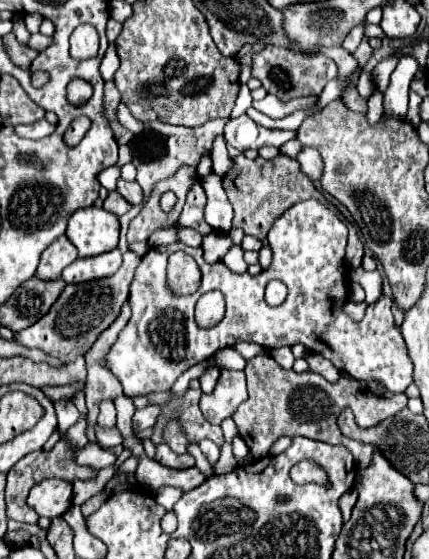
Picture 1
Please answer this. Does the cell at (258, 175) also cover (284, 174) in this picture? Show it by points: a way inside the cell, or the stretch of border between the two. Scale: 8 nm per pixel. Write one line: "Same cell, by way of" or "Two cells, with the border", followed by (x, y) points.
Same cell, by way of (270, 188)

